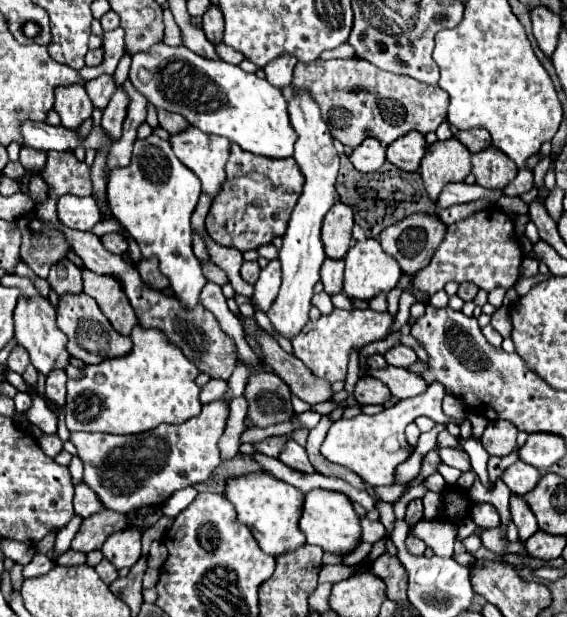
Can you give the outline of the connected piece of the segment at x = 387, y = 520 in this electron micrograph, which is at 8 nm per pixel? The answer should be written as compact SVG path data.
M380 502L380 504L376 504L376 508L378 508L378 512L380 512L380 522L382 522L384 528L386 528L386 538L390 538L390 534L392 534L392 530L394 530L394 522L396 522L392 504Z

